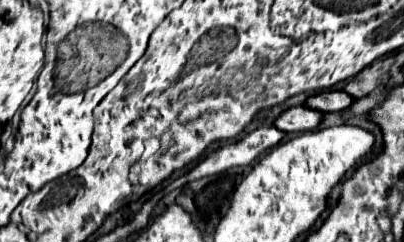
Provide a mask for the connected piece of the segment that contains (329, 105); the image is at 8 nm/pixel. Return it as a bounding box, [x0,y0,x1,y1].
[307,91,353,113]

